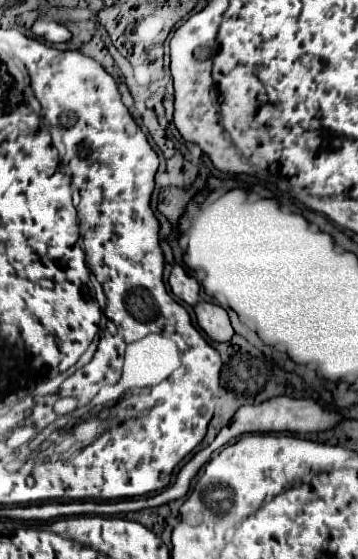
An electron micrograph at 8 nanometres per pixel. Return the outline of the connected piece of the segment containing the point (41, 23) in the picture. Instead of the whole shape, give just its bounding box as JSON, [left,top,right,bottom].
[32,19,70,43]

